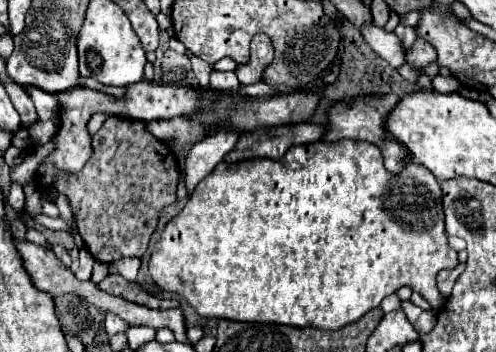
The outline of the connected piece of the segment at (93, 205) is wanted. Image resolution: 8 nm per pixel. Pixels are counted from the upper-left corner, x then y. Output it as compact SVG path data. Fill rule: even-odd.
M109 118L103 128L91 136L91 146L93 146L93 156L87 160L87 164L79 172L71 174L61 174L55 178L55 188L67 196L73 216L77 220L79 234L83 242L87 244L89 252L93 254L95 260L111 264L115 260L135 256L141 258L147 250L149 238L157 226L159 212L167 204L173 204L177 200L177 180L179 180L179 170L177 170L177 158L171 154L169 146L155 136L151 136L145 130L145 122L129 122L129 120L119 120L119 118Z

